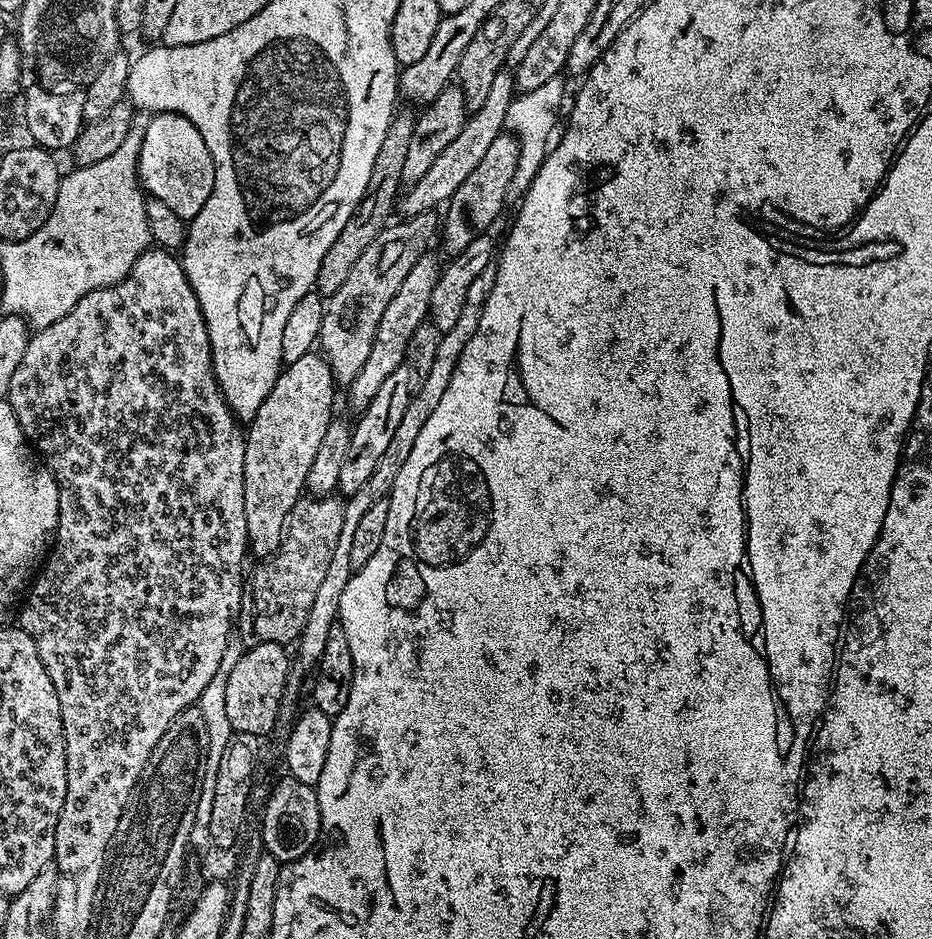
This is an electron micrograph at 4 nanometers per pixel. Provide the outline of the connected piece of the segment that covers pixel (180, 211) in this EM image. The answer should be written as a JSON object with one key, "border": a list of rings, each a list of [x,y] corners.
{"border":[[[176,112],[153,115],[150,130],[146,130],[146,138],[142,138],[138,170],[145,193],[166,203],[185,222],[200,213],[214,190],[214,162],[210,150],[199,130]]]}

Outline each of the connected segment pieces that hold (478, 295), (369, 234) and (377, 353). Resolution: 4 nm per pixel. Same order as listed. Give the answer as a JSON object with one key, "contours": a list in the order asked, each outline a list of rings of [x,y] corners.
{"contours":[[[[495,263],[491,264],[490,266],[486,266],[485,270],[482,270],[482,273],[474,280],[474,284],[469,287],[469,293],[466,294],[466,305],[462,308],[461,317],[458,318],[457,325],[454,326],[453,329],[449,330],[446,333],[441,335],[441,341],[439,343],[438,351],[435,353],[434,364],[430,366],[430,372],[426,374],[424,379],[419,381],[418,387],[413,391],[412,397],[410,398],[410,402],[406,406],[406,414],[402,414],[402,422],[398,422],[398,430],[394,430],[394,438],[390,438],[390,447],[386,449],[382,453],[382,459],[379,460],[378,466],[374,466],[374,474],[370,474],[370,479],[366,481],[366,486],[362,486],[362,490],[358,490],[353,496],[347,497],[344,500],[344,513],[342,514],[342,534],[338,534],[338,546],[334,546],[334,555],[330,557],[330,566],[326,569],[326,578],[320,583],[318,594],[314,597],[314,606],[310,606],[310,614],[306,614],[306,624],[304,628],[300,632],[300,639],[295,641],[294,649],[296,648],[296,656],[294,652],[294,659],[291,661],[290,664],[290,671],[288,673],[288,681],[286,682],[286,686],[284,687],[284,697],[282,698],[282,702],[280,703],[280,713],[278,714],[278,718],[276,719],[276,728],[280,730],[287,729],[289,725],[291,725],[294,717],[297,715],[298,707],[296,708],[296,695],[300,692],[300,679],[303,678],[304,675],[311,673],[313,669],[315,669],[316,663],[322,658],[322,649],[326,647],[326,638],[330,635],[330,630],[333,628],[335,624],[338,623],[338,617],[340,614],[340,603],[342,602],[342,590],[346,590],[346,582],[350,582],[350,578],[352,577],[352,573],[354,569],[350,566],[350,542],[354,539],[354,533],[356,527],[358,527],[358,522],[362,519],[362,514],[366,514],[366,510],[370,510],[370,506],[374,506],[374,502],[376,500],[383,500],[387,497],[388,493],[391,492],[392,487],[394,486],[394,478],[398,478],[398,470],[402,470],[402,462],[406,462],[406,458],[410,458],[410,450],[414,450],[414,442],[418,442],[418,434],[422,434],[422,426],[426,426],[426,418],[430,418],[430,414],[434,414],[434,409],[438,407],[438,402],[442,399],[442,394],[446,394],[446,386],[450,386],[450,378],[454,374],[454,366],[458,366],[458,358],[462,358],[462,350],[466,350],[466,342],[470,340],[474,336],[474,332],[478,326],[478,318],[481,317],[481,308],[485,304],[486,298],[490,294],[490,290],[493,289],[494,286],[494,279],[497,278],[497,270]]],[[[411,107],[402,108],[393,115],[390,126],[386,130],[386,138],[382,138],[378,158],[374,158],[374,170],[370,174],[368,191],[358,202],[354,214],[350,214],[346,226],[342,226],[342,234],[334,238],[334,246],[326,250],[326,258],[322,258],[322,266],[318,266],[318,278],[314,288],[325,298],[336,293],[338,286],[346,282],[354,262],[362,258],[362,250],[366,250],[366,246],[370,246],[370,242],[378,238],[378,234],[389,223],[388,215],[397,207],[398,197],[402,192],[402,166],[406,163],[406,150],[410,150],[410,137],[414,135],[417,118],[417,113]]],[[[432,254],[420,256],[418,262],[410,266],[410,274],[406,274],[402,286],[398,286],[398,294],[390,298],[390,306],[386,306],[386,311],[382,314],[382,322],[378,322],[378,330],[374,334],[370,354],[367,355],[362,370],[359,370],[357,377],[346,388],[348,404],[353,408],[353,413],[364,412],[366,406],[374,402],[374,394],[378,394],[386,378],[390,378],[394,370],[405,367],[405,356],[410,337],[414,335],[414,330],[418,330],[418,326],[422,326],[428,320],[430,294],[434,291],[434,282],[438,282],[441,267],[441,261],[436,261]]]]}

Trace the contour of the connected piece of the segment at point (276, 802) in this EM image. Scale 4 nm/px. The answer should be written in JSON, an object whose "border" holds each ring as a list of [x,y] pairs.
{"border":[[[287,774],[281,776],[281,780],[273,786],[272,793],[264,804],[259,839],[262,841],[263,851],[280,861],[281,865],[285,865],[302,858],[316,845],[316,840],[320,837],[320,811],[313,785],[298,782],[298,778]]]}

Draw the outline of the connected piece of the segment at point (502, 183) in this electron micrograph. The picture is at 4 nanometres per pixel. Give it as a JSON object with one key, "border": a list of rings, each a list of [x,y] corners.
{"border":[[[502,134],[494,138],[482,162],[478,162],[478,166],[474,166],[474,170],[466,177],[466,182],[454,190],[443,209],[444,216],[442,212],[445,257],[451,258],[466,250],[466,246],[470,246],[476,236],[485,235],[489,231],[488,227],[499,218],[500,211],[506,208],[507,190],[518,167],[518,156],[519,142],[515,135]]]}

